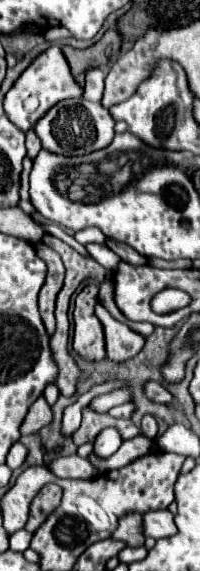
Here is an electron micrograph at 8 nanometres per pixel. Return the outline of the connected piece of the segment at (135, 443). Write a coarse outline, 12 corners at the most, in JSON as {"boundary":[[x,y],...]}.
{"boundary":[[135,436],[107,460],[89,456],[99,472],[123,468],[157,450],[155,440]]}

